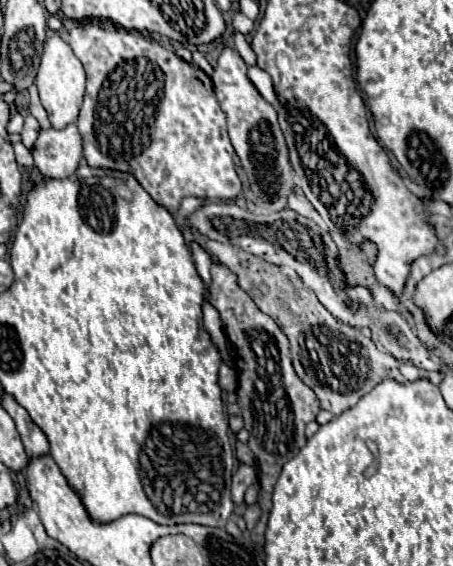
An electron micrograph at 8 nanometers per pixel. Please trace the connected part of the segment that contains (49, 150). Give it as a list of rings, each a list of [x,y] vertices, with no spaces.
[[[68,125],[62,131],[42,129],[38,141],[32,147],[34,165],[44,177],[64,179],[76,173],[82,159],[82,143],[76,125]]]

